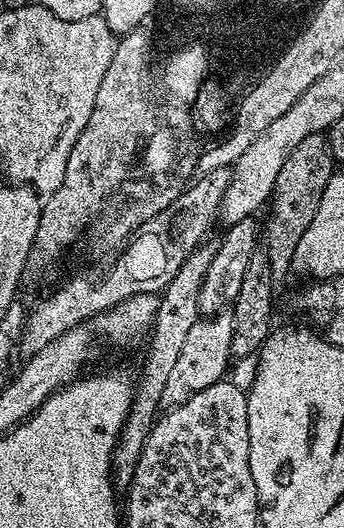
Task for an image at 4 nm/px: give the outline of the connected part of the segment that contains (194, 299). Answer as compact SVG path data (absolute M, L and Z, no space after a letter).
M211 241L200 243L193 249L193 253L189 253L189 257L185 257L181 269L177 269L177 273L173 273L173 277L159 295L159 308L155 314L155 321L151 324L149 332L151 340L147 343L147 357L143 361L143 372L140 373L139 379L137 375L137 382L134 384L135 395L131 399L129 417L125 417L125 425L119 434L115 453L111 458L111 470L116 488L130 488L135 477L135 470L138 467L138 462L141 461L141 451L145 449L149 433L164 406L163 394L169 372L173 370L177 357L181 353L189 329L193 329L193 325L198 323L201 318L199 313L201 281L205 277L205 273L209 271L209 265L213 263L216 250L214 242L213 244Z

